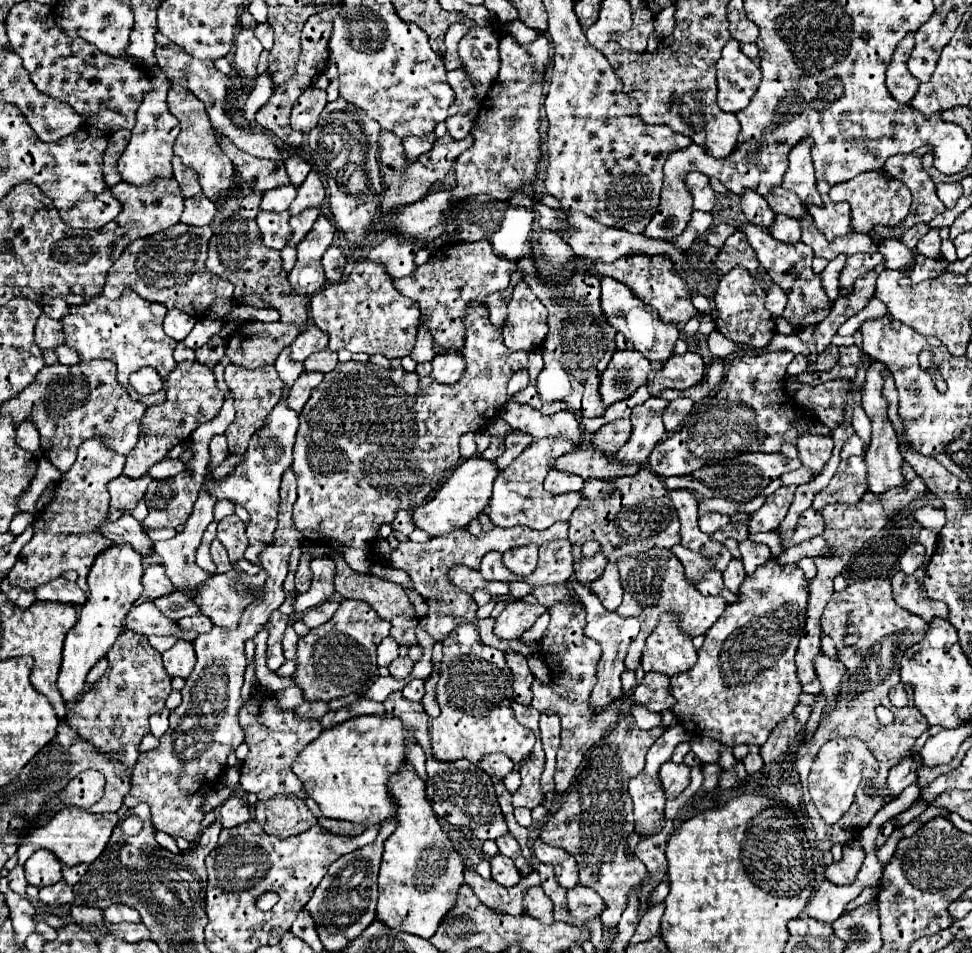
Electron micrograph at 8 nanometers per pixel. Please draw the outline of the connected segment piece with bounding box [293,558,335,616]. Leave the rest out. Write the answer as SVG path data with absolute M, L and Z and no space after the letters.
M331 558L311 560L311 570L313 570L311 588L305 594L297 594L297 598L293 602L293 614L297 614L297 616L311 610L315 604L323 604L335 592L333 590L335 562Z

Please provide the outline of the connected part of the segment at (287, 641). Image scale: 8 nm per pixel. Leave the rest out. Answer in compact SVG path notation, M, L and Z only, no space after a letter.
M289 624L289 628L285 630L285 636L283 636L283 650L285 650L285 658L287 658L287 660L295 660L295 646L297 646L297 640L299 640L299 636L295 634L293 626Z

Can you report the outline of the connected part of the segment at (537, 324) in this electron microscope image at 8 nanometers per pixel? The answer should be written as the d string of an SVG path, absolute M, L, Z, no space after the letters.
M521 280L513 288L513 296L507 308L507 320L503 324L505 346L525 352L539 350L547 332L547 308L531 292L527 282Z

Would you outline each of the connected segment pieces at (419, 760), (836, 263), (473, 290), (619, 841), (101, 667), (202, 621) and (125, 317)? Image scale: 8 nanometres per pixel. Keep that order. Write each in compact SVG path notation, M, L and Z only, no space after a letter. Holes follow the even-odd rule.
M407 742L407 760L415 766L415 772L423 780L427 780L427 774L425 774L425 752L423 752L423 748L417 742Z
M839 256L839 258L833 258L825 270L821 272L821 278L823 278L823 288L827 290L827 296L831 302L835 302L839 298L839 274L841 274L841 268L843 268L843 262L847 258L845 256Z
M489 240L477 242L453 242L435 250L427 264L419 266L411 276L395 280L395 288L413 300L417 300L423 322L429 324L437 344L459 352L465 340L465 306L469 300L485 304L485 296L509 286L509 276L515 272L515 262L495 256ZM439 310L439 312L437 312ZM447 310L447 312L443 312ZM437 312L437 314L435 314Z
M631 714L623 716L615 730L607 732L603 740L591 748L577 780L563 798L563 806L549 816L539 834L543 842L567 850L577 860L579 882L593 888L607 906L601 920L609 930L619 924L629 902L629 892L647 876L647 868L641 860L629 860L625 856L627 836L633 832L633 810L627 782L643 770L647 750L665 730L665 726L641 730Z
M107 658L99 660L99 662L89 670L89 674L87 674L87 684L95 684L95 682L105 674L105 670L107 670Z
M195 614L195 616L189 616L189 618L181 618L179 626L183 630L195 630L199 634L205 634L205 632L209 632L213 628L213 622L203 614Z
M127 288L119 298L107 300L105 296L95 296L91 300L85 300L79 306L69 306L69 314L61 320L63 330L67 334L65 344L75 348L79 352L79 358L103 358L111 360L117 366L117 380L123 388L127 388L129 396L143 402L145 406L155 406L165 402L165 388L161 388L157 394L139 396L133 386L129 384L129 374L137 372L143 366L151 366L157 370L161 380L167 380L167 376L175 370L177 362L173 358L173 350L177 346L175 340L165 336L163 332L163 316L167 314L167 308L163 304L147 302L139 294L135 294L131 288Z

